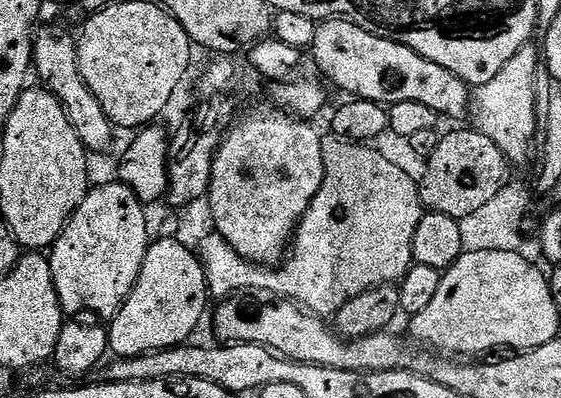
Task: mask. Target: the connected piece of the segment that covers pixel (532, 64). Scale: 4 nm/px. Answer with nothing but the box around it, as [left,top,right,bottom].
[474,45,542,163]

